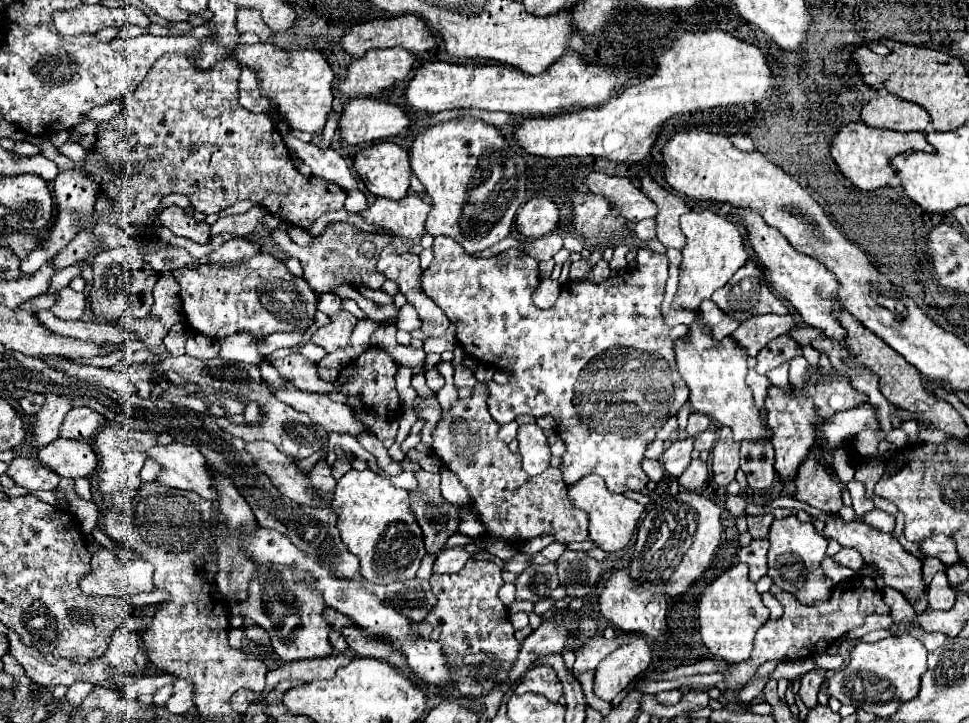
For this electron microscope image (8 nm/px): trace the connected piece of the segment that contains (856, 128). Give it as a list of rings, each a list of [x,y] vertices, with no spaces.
[[[860,121],[848,123],[842,129],[838,129],[830,143],[830,155],[836,157],[840,173],[862,191],[874,191],[878,187],[884,187],[892,177],[896,177],[896,171],[890,167],[890,159],[904,151],[934,151],[934,147],[926,141],[924,133],[896,133],[890,129],[874,127],[870,129]]]

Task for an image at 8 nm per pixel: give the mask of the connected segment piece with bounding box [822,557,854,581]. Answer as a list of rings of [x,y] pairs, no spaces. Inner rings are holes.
[[[826,557],[826,559],[822,561],[822,569],[824,569],[824,573],[826,573],[832,581],[834,581],[834,579],[842,579],[842,581],[846,581],[846,579],[850,579],[850,577],[854,575],[852,569],[838,565],[832,557]]]

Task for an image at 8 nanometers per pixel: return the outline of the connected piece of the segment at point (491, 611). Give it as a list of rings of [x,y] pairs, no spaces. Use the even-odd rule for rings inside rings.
[[[470,559],[460,573],[434,573],[430,585],[438,605],[428,613],[426,621],[414,623],[412,627],[424,639],[440,641],[448,663],[454,667],[458,687],[446,693],[446,697],[458,699],[488,695],[500,681],[504,681],[520,651],[520,643],[514,639],[512,625],[506,617],[506,607],[498,599],[498,591],[504,585],[502,569],[492,561]]]

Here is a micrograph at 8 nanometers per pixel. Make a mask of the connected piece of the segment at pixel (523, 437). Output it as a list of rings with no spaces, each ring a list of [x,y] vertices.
[[[520,425],[518,427],[522,469],[528,475],[540,475],[550,467],[550,447],[538,425]]]

